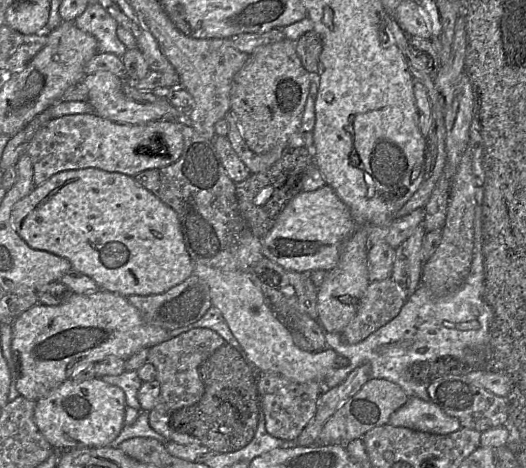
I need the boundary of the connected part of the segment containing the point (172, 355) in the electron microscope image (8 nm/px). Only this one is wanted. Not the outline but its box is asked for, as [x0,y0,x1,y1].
[148,328,226,446]

